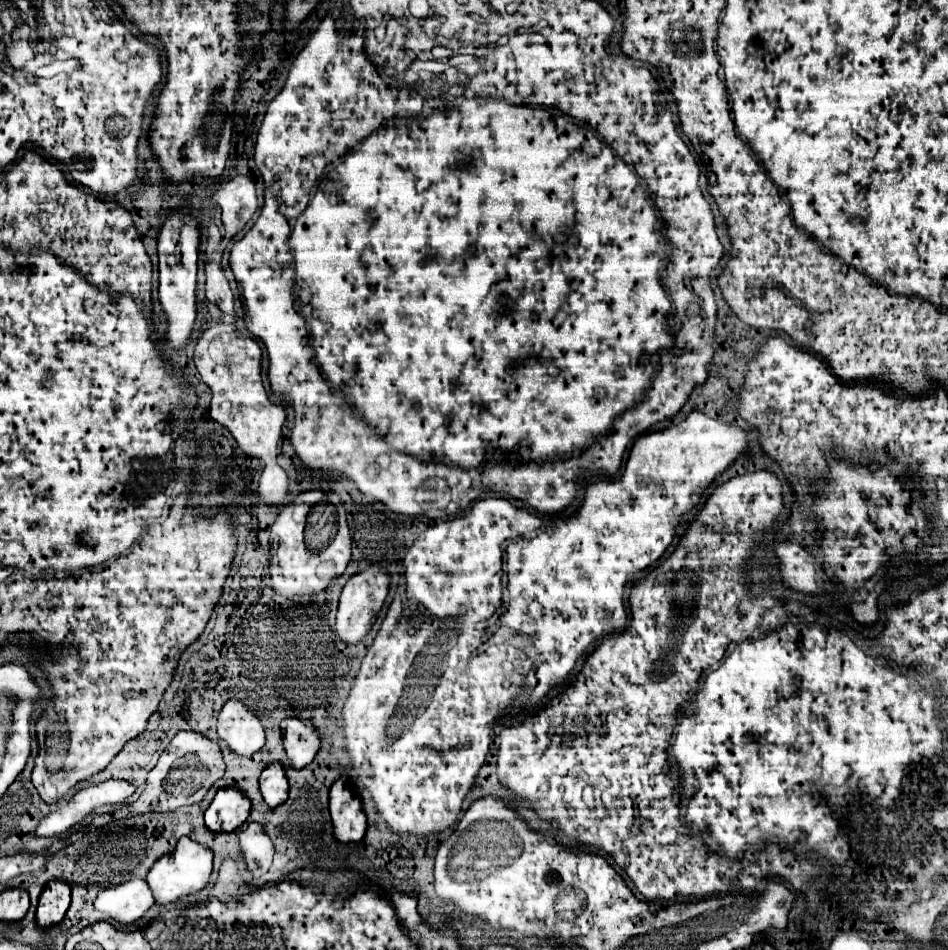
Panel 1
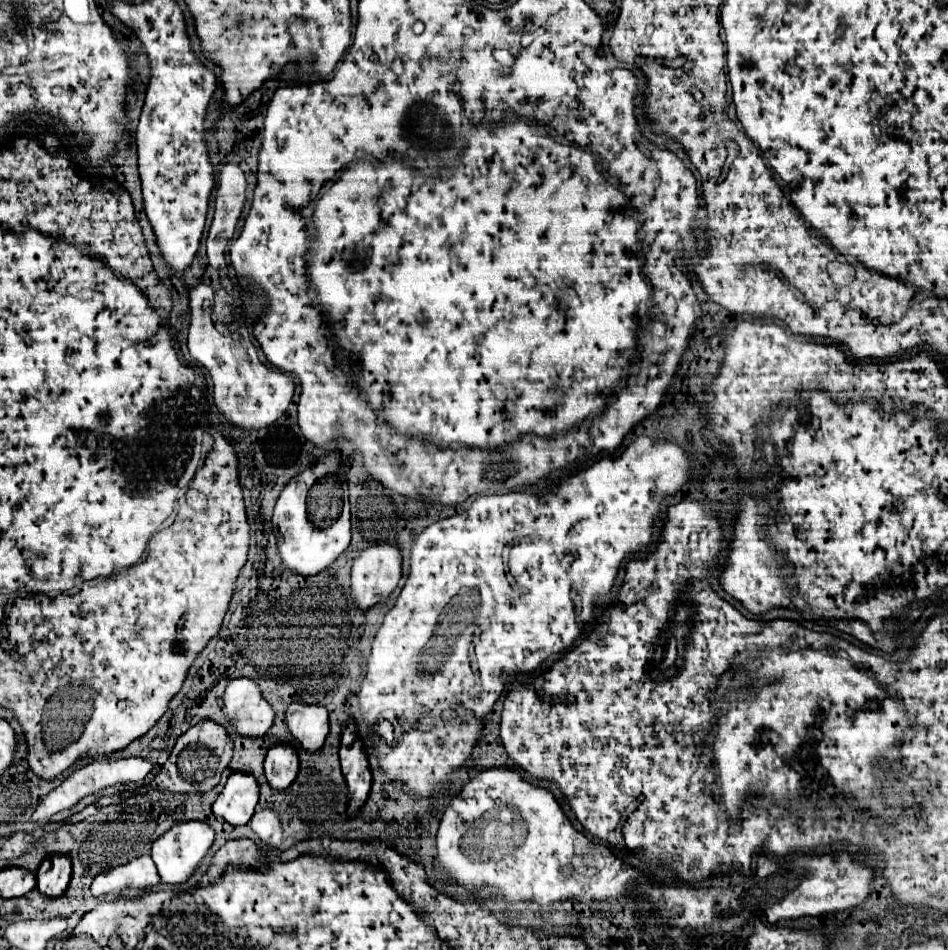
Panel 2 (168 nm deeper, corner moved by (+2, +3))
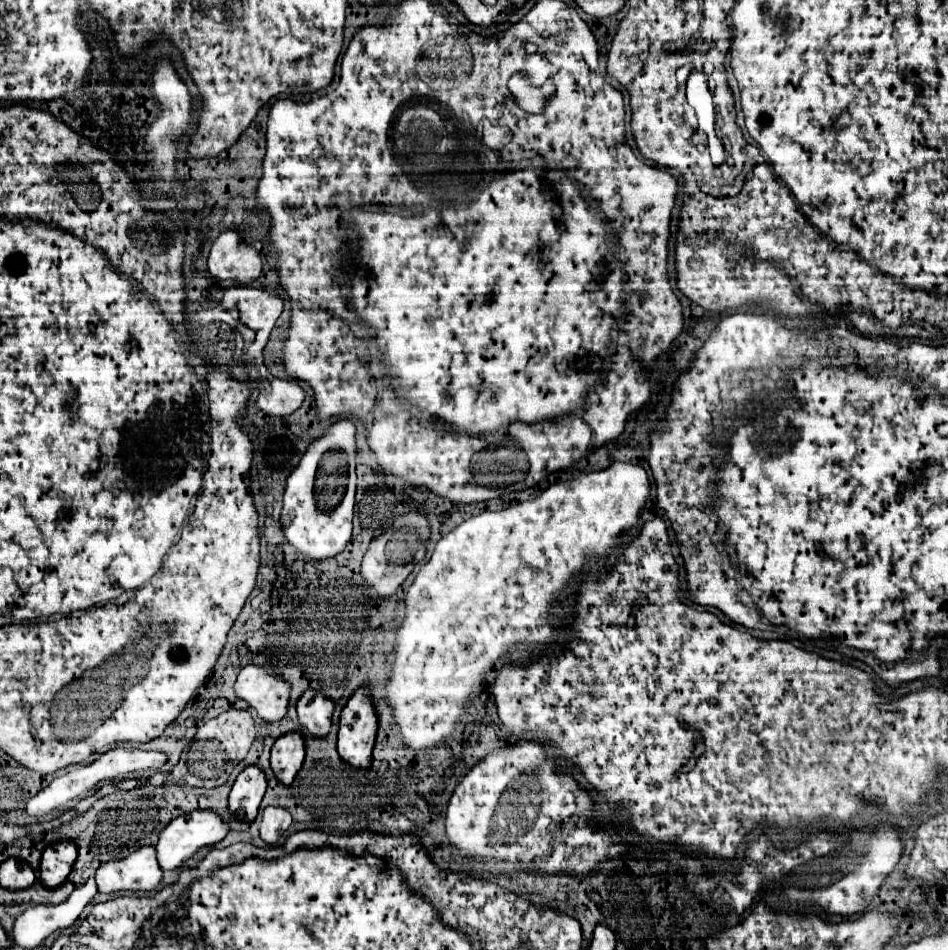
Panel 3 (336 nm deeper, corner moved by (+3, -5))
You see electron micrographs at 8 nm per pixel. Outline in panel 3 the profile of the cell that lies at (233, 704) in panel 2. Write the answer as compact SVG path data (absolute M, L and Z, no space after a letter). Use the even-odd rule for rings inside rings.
M245 667L239 673L233 689L235 695L255 709L257 715L267 723L279 721L287 713L289 685L281 677L271 675L261 667Z

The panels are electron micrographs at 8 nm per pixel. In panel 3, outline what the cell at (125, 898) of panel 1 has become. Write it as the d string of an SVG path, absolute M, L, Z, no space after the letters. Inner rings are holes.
M145 845L121 861L103 863L95 873L99 893L153 891L161 877L153 845Z

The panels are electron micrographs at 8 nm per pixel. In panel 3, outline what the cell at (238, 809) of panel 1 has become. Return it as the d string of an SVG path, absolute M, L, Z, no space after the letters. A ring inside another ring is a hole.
M259 767L243 769L229 793L229 813L243 823L251 823L259 811L265 789L267 781Z

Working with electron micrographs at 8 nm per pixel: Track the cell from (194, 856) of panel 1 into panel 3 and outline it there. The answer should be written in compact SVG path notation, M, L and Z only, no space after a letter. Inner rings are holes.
M193 811L189 815L177 817L173 819L159 835L159 843L155 845L157 851L157 861L163 873L175 871L179 869L187 859L191 859L201 847L205 845L213 845L219 843L223 837L227 835L227 827L221 819L217 819L217 815L213 815L213 811Z

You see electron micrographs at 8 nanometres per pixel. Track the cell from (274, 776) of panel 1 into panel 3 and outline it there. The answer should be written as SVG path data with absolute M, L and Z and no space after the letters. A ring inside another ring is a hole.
M287 733L275 741L271 749L271 769L281 785L293 783L303 765L303 757L305 747L301 733Z

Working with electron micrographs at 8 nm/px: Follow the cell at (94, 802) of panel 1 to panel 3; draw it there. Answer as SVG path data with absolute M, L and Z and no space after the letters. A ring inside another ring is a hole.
M111 749L103 755L99 755L93 763L89 765L83 765L83 767L77 767L61 777L57 777L49 787L45 787L43 791L39 791L33 799L29 799L25 811L33 817L45 817L45 815L51 815L55 809L59 807L67 807L71 805L71 801L77 801L77 799L83 799L87 797L93 787L97 787L99 783L105 783L105 781L113 781L117 777L127 777L127 773L135 773L135 771L159 771L163 765L165 765L167 757L159 751L141 751L141 749Z

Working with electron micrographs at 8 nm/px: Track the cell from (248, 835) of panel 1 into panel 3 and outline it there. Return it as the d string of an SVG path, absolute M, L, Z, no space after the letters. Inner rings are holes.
M265 807L261 819L261 839L269 845L279 843L281 835L289 829L291 815L281 807Z

